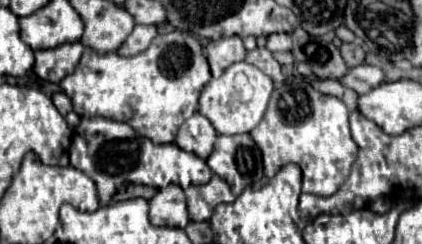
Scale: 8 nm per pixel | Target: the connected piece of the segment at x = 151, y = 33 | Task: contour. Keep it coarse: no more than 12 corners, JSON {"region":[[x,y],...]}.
{"region":[[135,25],[119,55],[145,51],[155,37],[155,25]]}

